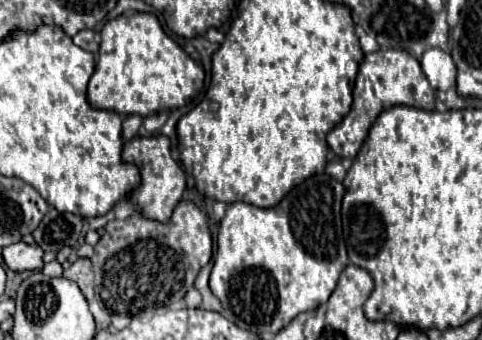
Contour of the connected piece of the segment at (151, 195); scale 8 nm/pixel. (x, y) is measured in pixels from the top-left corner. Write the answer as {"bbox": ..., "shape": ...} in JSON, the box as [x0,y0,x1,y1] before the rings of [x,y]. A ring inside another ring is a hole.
{"bbox":[124,135,186,221],"shape":[[[150,135],[150,137],[134,137],[124,143],[124,161],[136,163],[142,173],[142,185],[130,195],[132,203],[138,203],[142,215],[156,221],[168,221],[174,207],[182,199],[186,187],[186,175],[178,161],[170,155],[170,139],[166,135]]]}

